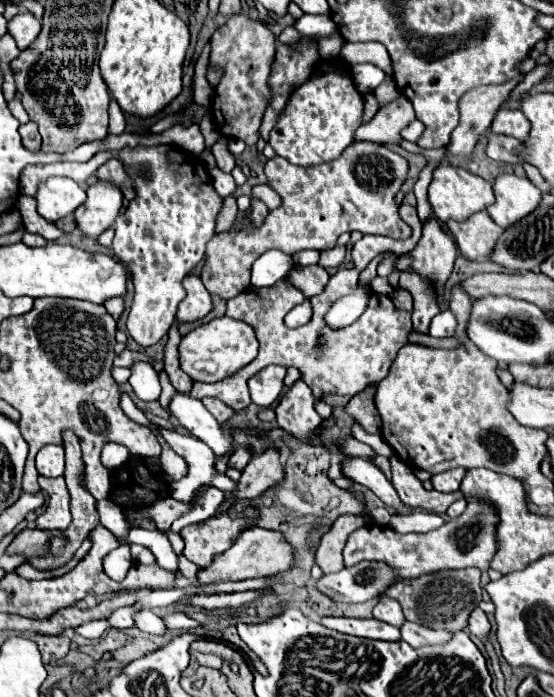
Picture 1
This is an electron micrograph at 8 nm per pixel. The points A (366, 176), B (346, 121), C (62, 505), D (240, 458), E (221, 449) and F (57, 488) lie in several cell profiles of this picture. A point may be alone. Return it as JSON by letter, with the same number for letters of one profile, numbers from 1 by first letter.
{"A":1,"B":2,"C":3,"D":4,"E":5,"F":3}

